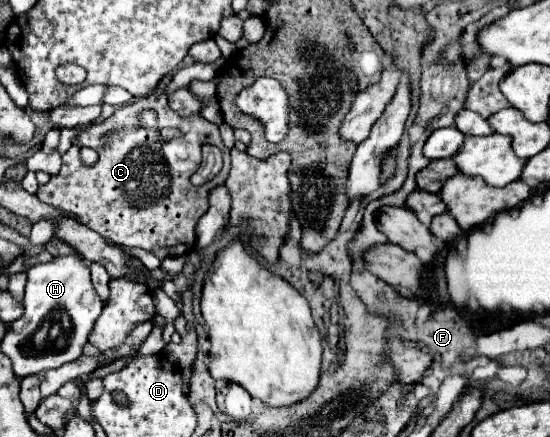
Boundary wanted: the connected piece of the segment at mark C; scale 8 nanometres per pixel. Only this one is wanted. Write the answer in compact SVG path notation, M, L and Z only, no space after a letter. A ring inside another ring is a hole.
M148 94L138 98L134 104L118 108L110 118L102 122L94 122L90 128L82 130L76 136L76 142L70 150L62 156L62 170L58 176L52 176L46 186L40 186L38 198L44 204L50 204L66 214L72 214L80 224L88 226L90 230L98 232L106 240L114 244L128 246L128 248L142 248L158 258L166 256L182 256L190 252L196 244L196 224L200 216L208 210L208 194L212 188L222 186L228 178L230 170L230 150L222 144L220 132L216 124L210 124L202 116L188 116L180 118L176 112L170 112L166 94ZM142 110L154 110L158 116L156 128L142 126L136 116ZM174 126L180 128L186 136L204 136L208 144L214 144L224 154L224 170L206 186L194 186L190 178L172 178L166 168L166 162L160 156L160 136L158 130ZM108 132L110 140L104 142ZM88 146L94 148L100 158L96 166L86 168L80 162L80 148Z

